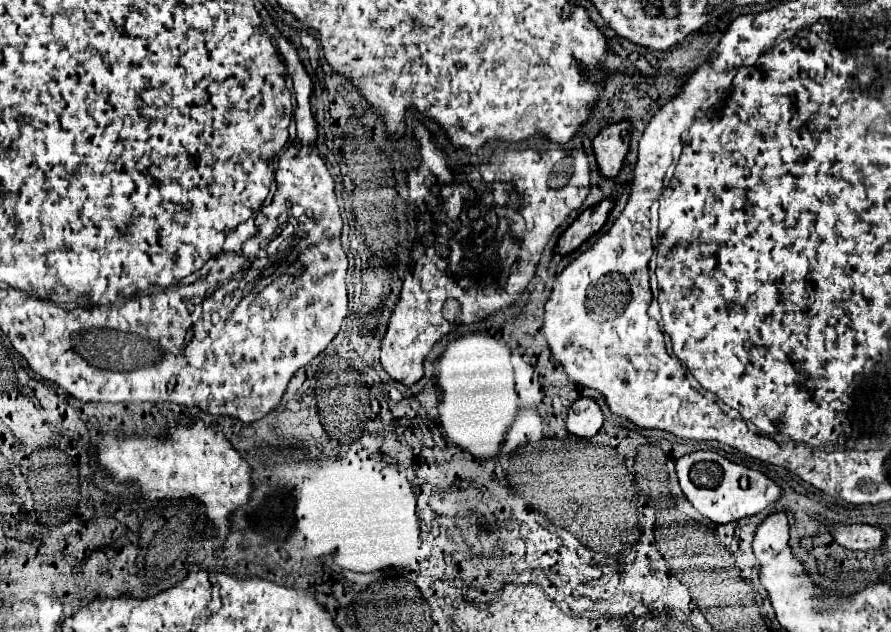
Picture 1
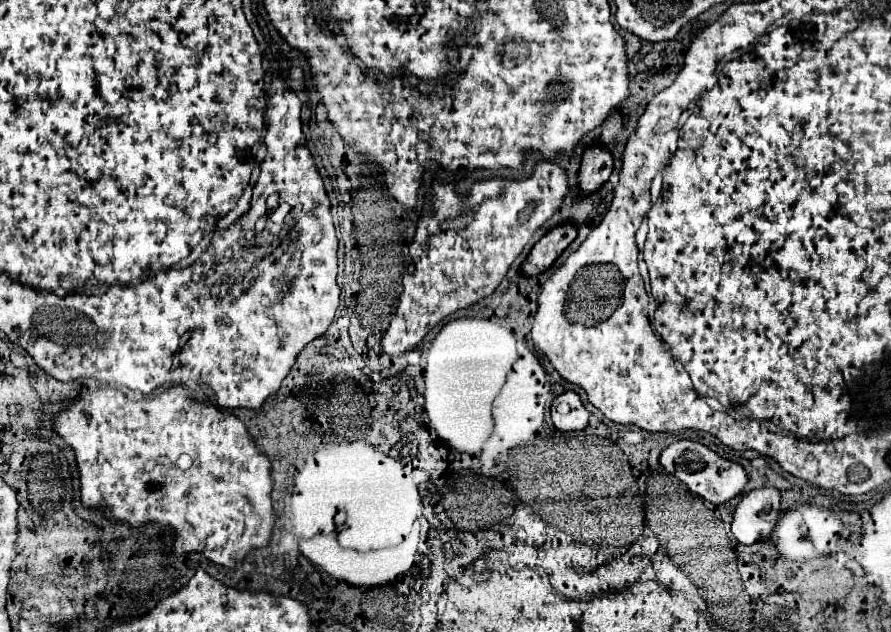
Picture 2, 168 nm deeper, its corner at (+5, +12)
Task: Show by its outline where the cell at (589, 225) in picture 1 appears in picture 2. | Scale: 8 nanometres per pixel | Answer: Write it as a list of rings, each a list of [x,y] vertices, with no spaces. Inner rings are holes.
[[[564,222],[548,230],[532,248],[530,256],[522,264],[526,276],[534,276],[552,266],[552,262],[562,254],[562,250],[576,238],[578,226],[574,222]]]

